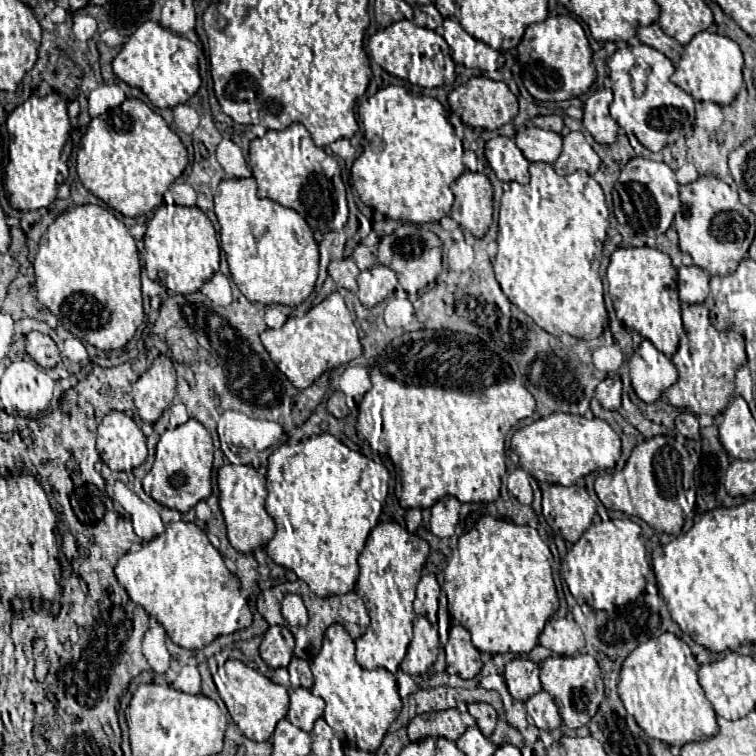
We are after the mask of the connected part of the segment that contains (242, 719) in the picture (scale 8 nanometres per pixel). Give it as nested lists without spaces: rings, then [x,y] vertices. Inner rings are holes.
[[[228,660],[226,664],[218,666],[214,674],[214,684],[232,720],[238,724],[242,734],[246,738],[252,738],[254,742],[268,740],[276,728],[276,722],[288,714],[288,690],[280,684],[274,684],[270,678],[262,676],[240,660]]]

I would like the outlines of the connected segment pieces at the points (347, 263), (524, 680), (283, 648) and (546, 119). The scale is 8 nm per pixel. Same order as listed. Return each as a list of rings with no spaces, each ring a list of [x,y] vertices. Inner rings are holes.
[[[344,258],[340,262],[330,262],[328,274],[332,276],[332,280],[338,286],[342,286],[342,288],[346,288],[350,292],[356,292],[358,290],[356,278],[358,278],[360,270],[358,270],[358,266],[356,266],[356,262],[352,258]]]
[[[516,658],[508,662],[504,670],[504,680],[512,698],[526,702],[530,696],[538,694],[542,690],[538,674],[540,674],[540,668],[532,660]]]
[[[270,626],[260,644],[260,656],[270,668],[287,667],[294,657],[295,639],[283,626]]]
[[[536,116],[534,124],[542,130],[552,130],[556,134],[560,134],[562,128],[564,128],[564,122],[562,122],[560,116]]]

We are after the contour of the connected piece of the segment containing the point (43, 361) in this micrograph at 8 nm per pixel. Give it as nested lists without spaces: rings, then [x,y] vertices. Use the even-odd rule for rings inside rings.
[[[40,332],[26,334],[26,352],[42,368],[52,368],[60,362],[60,352],[58,352],[56,342],[50,336],[40,334]]]

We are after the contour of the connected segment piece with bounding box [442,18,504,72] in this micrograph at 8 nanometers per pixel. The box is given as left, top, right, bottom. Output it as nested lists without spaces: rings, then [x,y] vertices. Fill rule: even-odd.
[[[446,18],[442,24],[442,36],[452,50],[452,60],[458,64],[464,64],[466,68],[472,68],[472,70],[480,68],[480,70],[492,72],[504,66],[504,56],[492,50],[488,44],[472,38],[458,24],[458,20]]]

